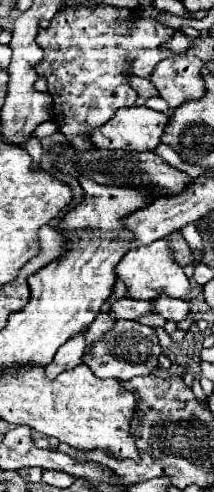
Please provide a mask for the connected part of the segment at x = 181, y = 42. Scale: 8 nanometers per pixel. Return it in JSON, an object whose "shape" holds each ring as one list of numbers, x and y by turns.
{"shape":[[176,33,166,45,164,45,166,51,172,51,172,53,188,53,190,51,190,39,184,35,184,33]]}

